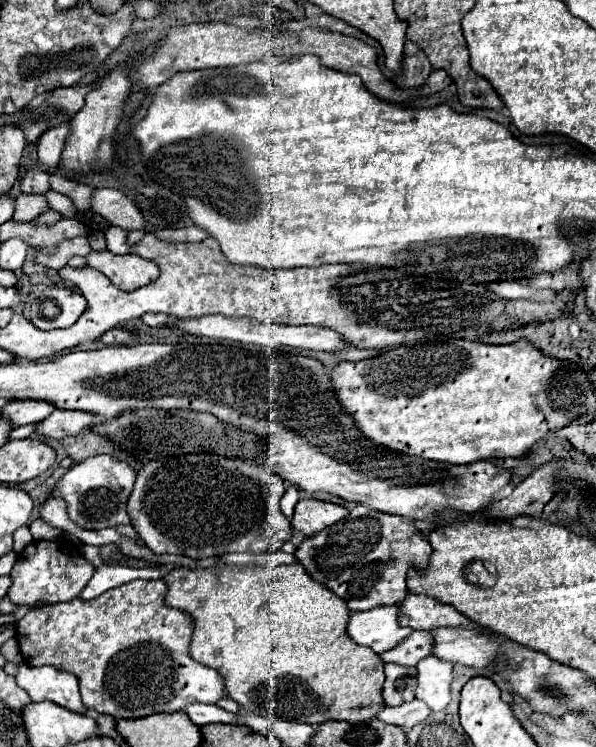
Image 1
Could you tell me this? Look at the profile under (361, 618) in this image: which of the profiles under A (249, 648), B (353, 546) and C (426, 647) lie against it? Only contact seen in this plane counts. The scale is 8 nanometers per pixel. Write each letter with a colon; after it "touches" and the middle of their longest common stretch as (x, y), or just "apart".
A: touches (357, 642)
B: touches (374, 608)
C: touches (398, 643)

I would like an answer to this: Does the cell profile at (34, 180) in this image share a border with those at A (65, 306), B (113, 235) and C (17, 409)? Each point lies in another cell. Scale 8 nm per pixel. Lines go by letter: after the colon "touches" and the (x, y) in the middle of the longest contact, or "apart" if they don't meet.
A: apart
B: apart
C: apart

